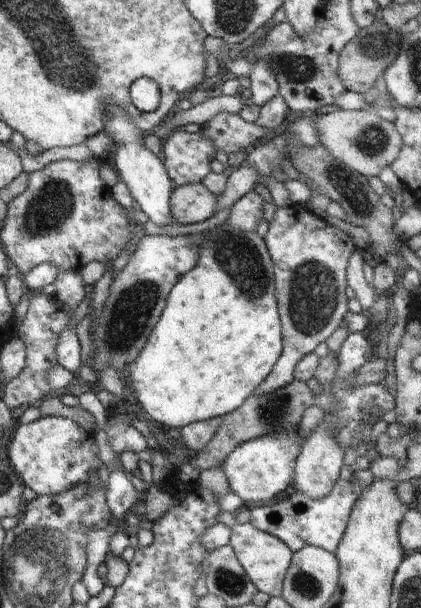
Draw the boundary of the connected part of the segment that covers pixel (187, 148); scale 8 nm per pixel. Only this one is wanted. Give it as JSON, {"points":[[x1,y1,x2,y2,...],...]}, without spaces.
{"points":[[177,131,163,144,164,165,176,187,203,183,210,172,210,162,217,154,215,145,199,132,189,134]]}

